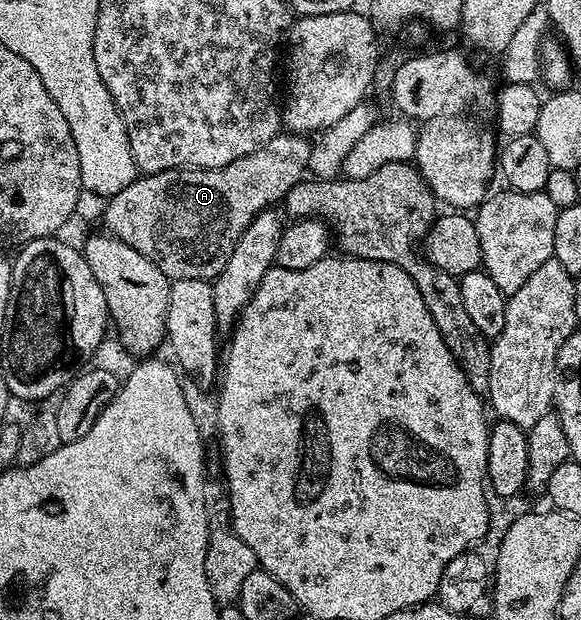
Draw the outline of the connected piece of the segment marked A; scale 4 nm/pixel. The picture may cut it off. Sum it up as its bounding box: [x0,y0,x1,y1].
[103,132,312,280]

